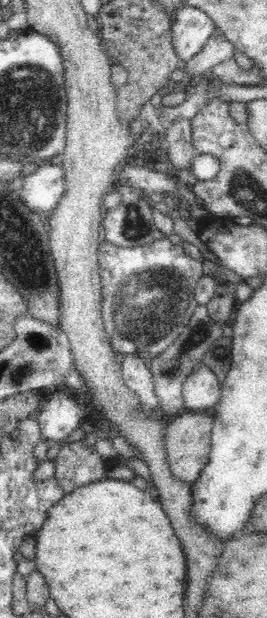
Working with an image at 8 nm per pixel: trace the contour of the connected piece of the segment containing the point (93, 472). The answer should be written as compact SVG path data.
M66 442L57 454L54 462L53 478L59 483L64 495L76 488L106 480L106 472L114 466L102 462L100 454L90 446L80 442Z

